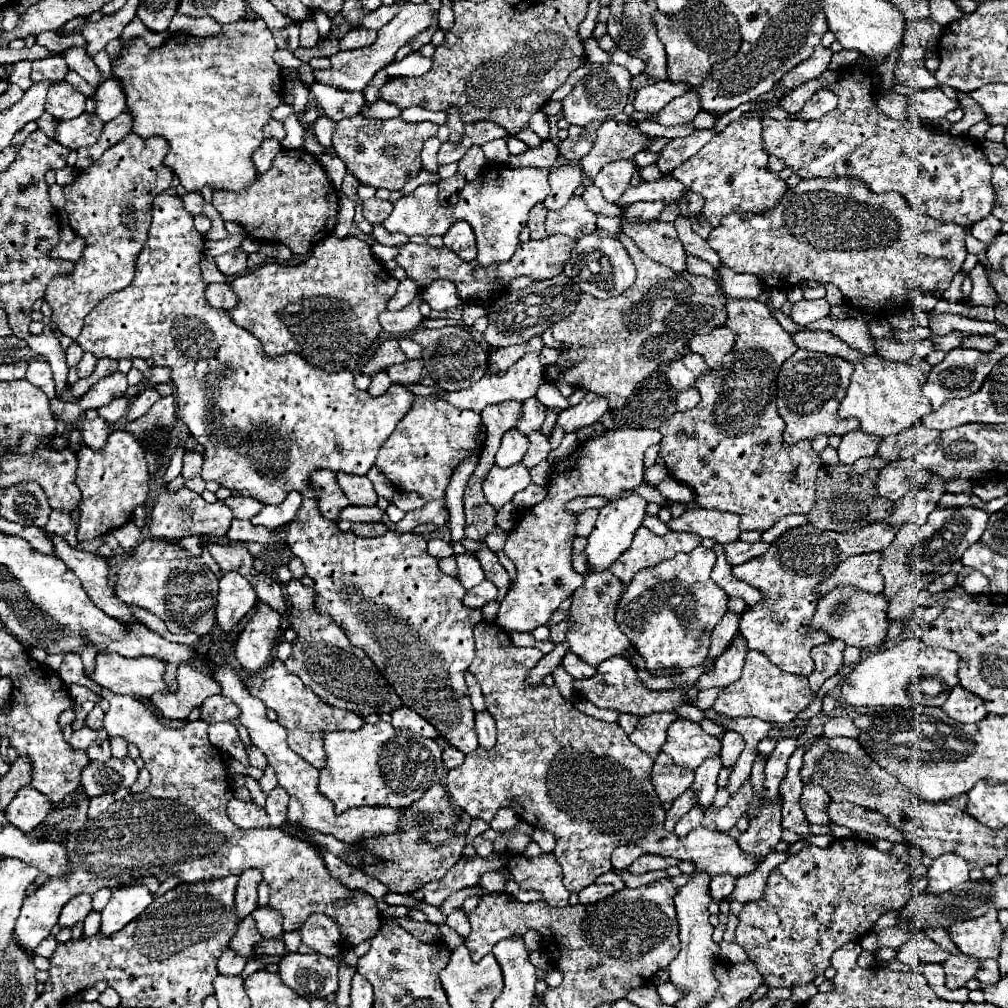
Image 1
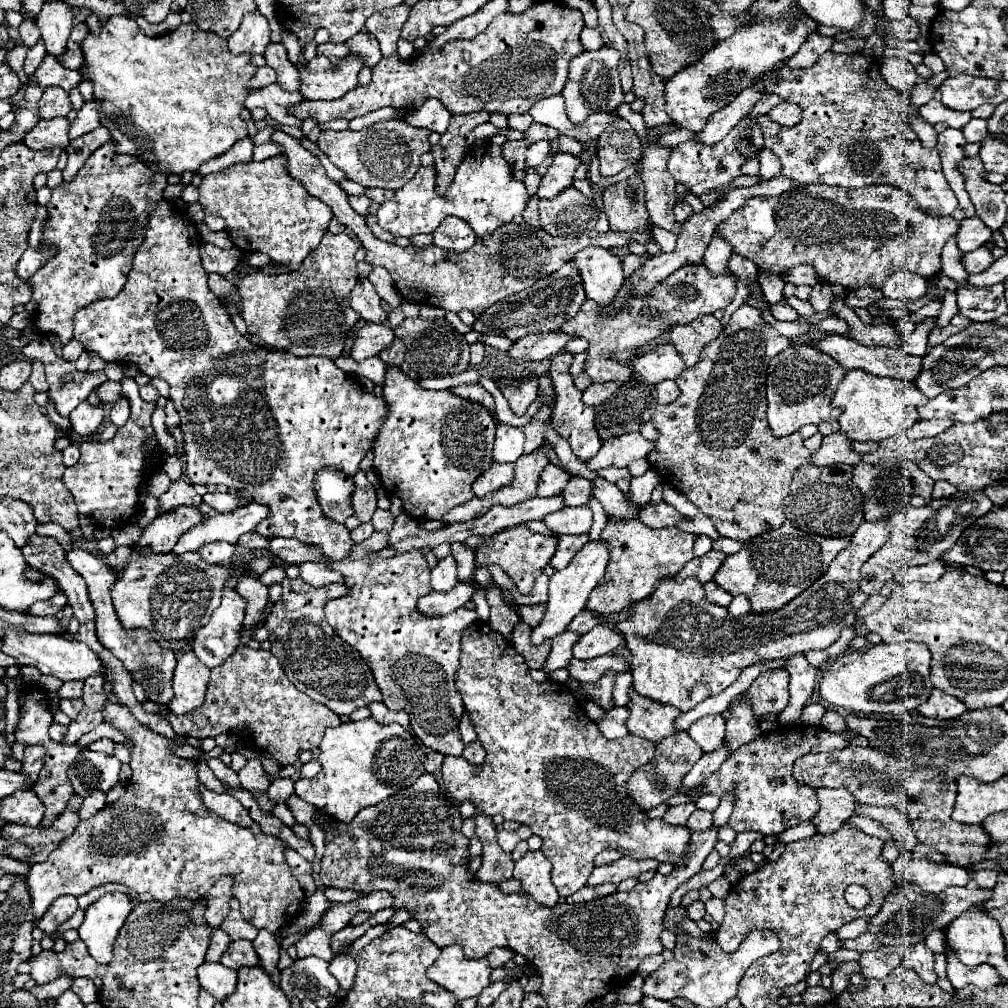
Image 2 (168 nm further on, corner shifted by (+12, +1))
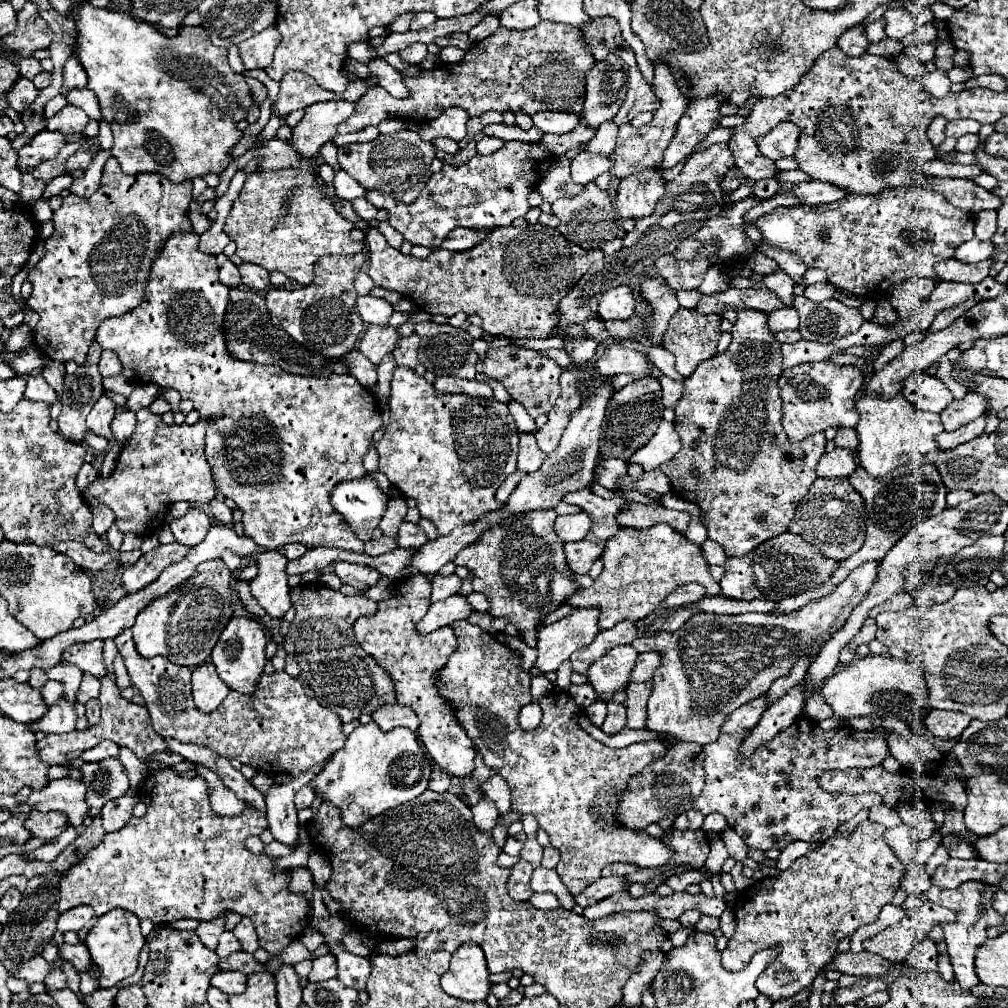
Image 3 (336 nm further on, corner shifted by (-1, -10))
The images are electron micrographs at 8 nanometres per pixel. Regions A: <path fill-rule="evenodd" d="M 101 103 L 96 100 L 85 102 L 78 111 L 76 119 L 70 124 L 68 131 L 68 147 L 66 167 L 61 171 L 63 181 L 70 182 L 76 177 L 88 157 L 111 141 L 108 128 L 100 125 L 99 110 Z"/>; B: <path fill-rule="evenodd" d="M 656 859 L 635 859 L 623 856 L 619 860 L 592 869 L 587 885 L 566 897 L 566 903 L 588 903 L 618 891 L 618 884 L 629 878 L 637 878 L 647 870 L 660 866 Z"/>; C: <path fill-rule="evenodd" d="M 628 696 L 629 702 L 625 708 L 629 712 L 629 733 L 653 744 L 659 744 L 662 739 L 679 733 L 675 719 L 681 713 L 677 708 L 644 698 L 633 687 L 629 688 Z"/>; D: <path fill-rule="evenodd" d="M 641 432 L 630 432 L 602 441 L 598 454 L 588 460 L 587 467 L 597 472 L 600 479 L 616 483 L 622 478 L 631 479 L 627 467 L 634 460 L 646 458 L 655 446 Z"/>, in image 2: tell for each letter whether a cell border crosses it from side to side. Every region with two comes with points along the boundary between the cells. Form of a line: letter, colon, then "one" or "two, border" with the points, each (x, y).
A: two, border (100, 125), (84, 134), (69, 141)
B: two, border (616, 884), (604, 882), (597, 885), (587, 885)
C: one
D: two, border (626, 468), (609, 465), (596, 471)

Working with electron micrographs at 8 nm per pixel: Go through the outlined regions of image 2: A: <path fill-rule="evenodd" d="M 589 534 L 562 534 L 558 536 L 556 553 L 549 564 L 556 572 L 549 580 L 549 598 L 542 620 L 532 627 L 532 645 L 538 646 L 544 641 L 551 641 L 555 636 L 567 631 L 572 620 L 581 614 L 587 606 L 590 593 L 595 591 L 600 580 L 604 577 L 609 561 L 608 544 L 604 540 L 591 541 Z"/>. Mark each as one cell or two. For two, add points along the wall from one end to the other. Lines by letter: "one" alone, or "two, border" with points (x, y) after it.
A: two, border (590, 541), (587, 541), (578, 550), (565, 567), (556, 571)

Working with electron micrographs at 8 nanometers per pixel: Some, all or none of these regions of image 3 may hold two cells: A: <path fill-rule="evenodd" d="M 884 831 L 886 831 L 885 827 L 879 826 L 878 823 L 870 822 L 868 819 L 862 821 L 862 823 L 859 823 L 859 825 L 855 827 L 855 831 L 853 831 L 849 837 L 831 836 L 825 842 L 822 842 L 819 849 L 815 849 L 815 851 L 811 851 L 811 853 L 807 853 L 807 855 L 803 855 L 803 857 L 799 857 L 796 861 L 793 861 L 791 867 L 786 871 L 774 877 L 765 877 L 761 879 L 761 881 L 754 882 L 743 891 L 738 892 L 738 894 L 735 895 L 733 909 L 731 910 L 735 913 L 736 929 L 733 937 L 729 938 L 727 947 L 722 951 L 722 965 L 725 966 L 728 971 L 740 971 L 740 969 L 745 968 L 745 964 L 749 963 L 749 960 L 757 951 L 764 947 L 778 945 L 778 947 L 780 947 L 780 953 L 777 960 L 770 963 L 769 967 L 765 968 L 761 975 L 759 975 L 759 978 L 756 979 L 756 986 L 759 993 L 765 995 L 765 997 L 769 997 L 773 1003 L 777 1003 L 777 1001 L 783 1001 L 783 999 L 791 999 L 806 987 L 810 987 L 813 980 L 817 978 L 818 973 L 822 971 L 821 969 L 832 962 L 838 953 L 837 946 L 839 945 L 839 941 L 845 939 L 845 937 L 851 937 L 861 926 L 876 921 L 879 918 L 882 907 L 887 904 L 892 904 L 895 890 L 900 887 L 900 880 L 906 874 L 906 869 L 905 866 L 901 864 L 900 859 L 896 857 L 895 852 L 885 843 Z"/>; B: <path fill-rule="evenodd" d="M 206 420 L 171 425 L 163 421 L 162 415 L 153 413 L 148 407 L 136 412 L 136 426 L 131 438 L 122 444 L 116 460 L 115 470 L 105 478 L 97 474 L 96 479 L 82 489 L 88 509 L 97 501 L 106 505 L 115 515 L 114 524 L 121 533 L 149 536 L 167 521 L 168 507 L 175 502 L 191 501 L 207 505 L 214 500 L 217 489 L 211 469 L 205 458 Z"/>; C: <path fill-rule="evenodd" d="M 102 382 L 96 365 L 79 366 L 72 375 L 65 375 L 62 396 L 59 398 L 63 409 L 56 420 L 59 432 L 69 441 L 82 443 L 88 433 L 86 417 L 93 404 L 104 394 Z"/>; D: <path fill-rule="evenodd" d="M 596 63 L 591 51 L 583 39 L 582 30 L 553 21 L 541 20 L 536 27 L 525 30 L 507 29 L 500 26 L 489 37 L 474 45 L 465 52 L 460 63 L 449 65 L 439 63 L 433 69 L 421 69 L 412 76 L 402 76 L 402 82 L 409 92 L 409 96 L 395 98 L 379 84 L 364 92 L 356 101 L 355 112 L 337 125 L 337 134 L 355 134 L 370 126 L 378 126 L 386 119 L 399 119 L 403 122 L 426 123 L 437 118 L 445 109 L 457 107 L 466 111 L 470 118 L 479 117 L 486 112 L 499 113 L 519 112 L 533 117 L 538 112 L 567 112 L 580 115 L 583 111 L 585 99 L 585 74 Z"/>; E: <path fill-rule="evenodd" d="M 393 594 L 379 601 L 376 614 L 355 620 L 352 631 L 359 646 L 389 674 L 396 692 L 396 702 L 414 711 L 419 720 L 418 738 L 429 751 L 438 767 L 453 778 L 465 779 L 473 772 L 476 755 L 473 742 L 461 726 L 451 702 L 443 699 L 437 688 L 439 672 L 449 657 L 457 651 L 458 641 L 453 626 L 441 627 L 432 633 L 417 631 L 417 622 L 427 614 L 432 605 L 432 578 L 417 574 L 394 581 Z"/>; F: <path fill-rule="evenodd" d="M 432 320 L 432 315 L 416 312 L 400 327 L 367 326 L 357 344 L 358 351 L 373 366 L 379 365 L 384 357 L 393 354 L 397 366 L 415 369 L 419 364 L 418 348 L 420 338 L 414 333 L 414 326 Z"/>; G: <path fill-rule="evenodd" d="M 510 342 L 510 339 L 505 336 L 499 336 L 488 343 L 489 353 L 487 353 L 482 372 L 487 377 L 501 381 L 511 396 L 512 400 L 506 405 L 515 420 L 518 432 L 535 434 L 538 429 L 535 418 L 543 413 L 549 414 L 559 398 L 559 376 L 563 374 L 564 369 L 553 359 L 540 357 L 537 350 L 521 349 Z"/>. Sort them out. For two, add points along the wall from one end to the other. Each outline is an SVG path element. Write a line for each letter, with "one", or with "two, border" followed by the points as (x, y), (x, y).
A: one
B: one
C: one
D: one
E: one
F: two, border (413, 332), (404, 337), (394, 347), (393, 353)
G: two, border (512, 400), (516, 400), (534, 419)

